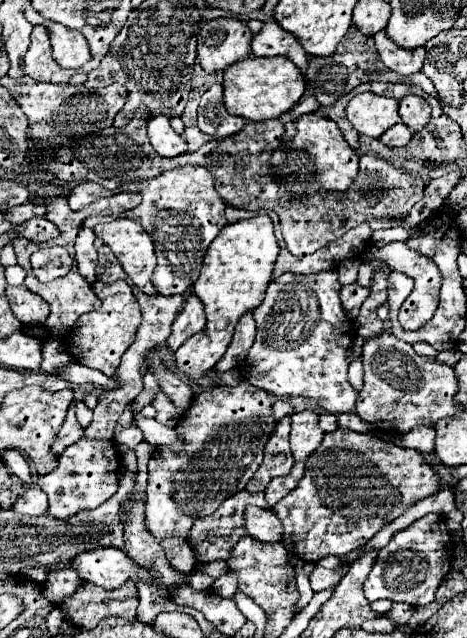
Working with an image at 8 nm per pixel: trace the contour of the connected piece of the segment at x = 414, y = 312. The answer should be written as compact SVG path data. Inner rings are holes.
M392 241L388 245L384 245L382 249L378 247L372 247L372 253L370 253L370 261L384 261L390 265L392 271L400 271L400 273L406 273L408 277L414 279L414 289L410 293L410 297L406 299L406 303L402 305L402 311L400 311L400 325L406 329L406 331L416 331L420 329L436 311L438 307L438 291L440 291L440 285L442 285L442 275L440 275L440 269L436 267L436 263L426 257L426 255L420 255L416 251L412 251L406 243L402 241Z

